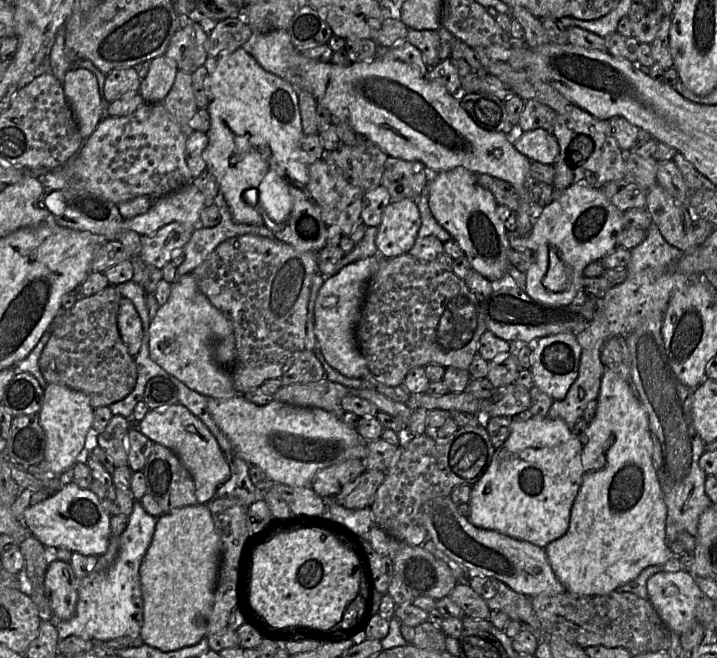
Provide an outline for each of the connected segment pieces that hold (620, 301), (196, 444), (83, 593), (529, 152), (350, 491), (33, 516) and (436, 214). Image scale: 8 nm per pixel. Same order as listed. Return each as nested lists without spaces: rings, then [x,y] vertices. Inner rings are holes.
[[[653,222],[645,231],[645,239],[630,250],[626,280],[609,289],[603,298],[597,300],[597,310],[590,326],[576,334],[581,346],[578,377],[566,397],[555,400],[548,413],[552,419],[562,419],[571,431],[577,420],[582,417],[588,403],[599,397],[605,372],[605,366],[601,361],[601,349],[605,341],[613,336],[626,337],[655,314],[665,313],[673,294],[689,283],[689,275],[681,274],[674,269],[676,262],[684,253],[668,244]]]
[[[178,403],[149,410],[136,428],[154,443],[167,447],[176,454],[193,478],[198,504],[209,503],[217,489],[230,478],[230,467],[217,439],[185,406]]]
[[[135,500],[127,526],[119,536],[119,551],[114,564],[104,571],[93,571],[78,581],[76,609],[69,620],[60,620],[52,614],[51,623],[56,626],[58,642],[69,636],[109,641],[139,635],[143,623],[139,568],[151,543],[157,519],[148,515],[139,500]]]
[[[543,129],[524,131],[513,146],[530,161],[547,165],[553,165],[559,153],[557,140]]]
[[[382,470],[365,471],[355,481],[345,485],[334,499],[339,505],[350,510],[370,507],[385,477],[386,472]]]
[[[70,482],[54,495],[27,508],[22,523],[44,547],[66,549],[84,556],[101,556],[107,551],[111,537],[110,518],[96,494]]]
[[[464,167],[438,172],[432,182],[428,181],[428,198],[433,217],[458,243],[474,271],[491,282],[508,273],[511,247],[507,230],[496,214],[498,204],[493,194],[478,183],[477,174]]]

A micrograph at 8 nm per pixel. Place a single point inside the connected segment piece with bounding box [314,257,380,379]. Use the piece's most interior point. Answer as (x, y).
(337, 307)

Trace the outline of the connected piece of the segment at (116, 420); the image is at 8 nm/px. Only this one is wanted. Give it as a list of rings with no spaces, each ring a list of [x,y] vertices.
[[[120,415],[111,418],[106,428],[97,435],[97,444],[115,468],[128,466],[127,433],[129,422]]]

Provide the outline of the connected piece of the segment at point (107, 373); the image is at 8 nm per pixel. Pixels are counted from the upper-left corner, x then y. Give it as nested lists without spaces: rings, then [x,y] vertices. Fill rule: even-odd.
[[[108,286],[101,292],[89,297],[82,297],[68,310],[59,312],[55,317],[56,325],[51,331],[50,340],[45,345],[39,358],[39,369],[48,384],[59,384],[87,394],[93,409],[109,407],[111,404],[123,400],[135,387],[137,381],[137,367],[124,345],[119,334],[117,316],[122,294]]]

